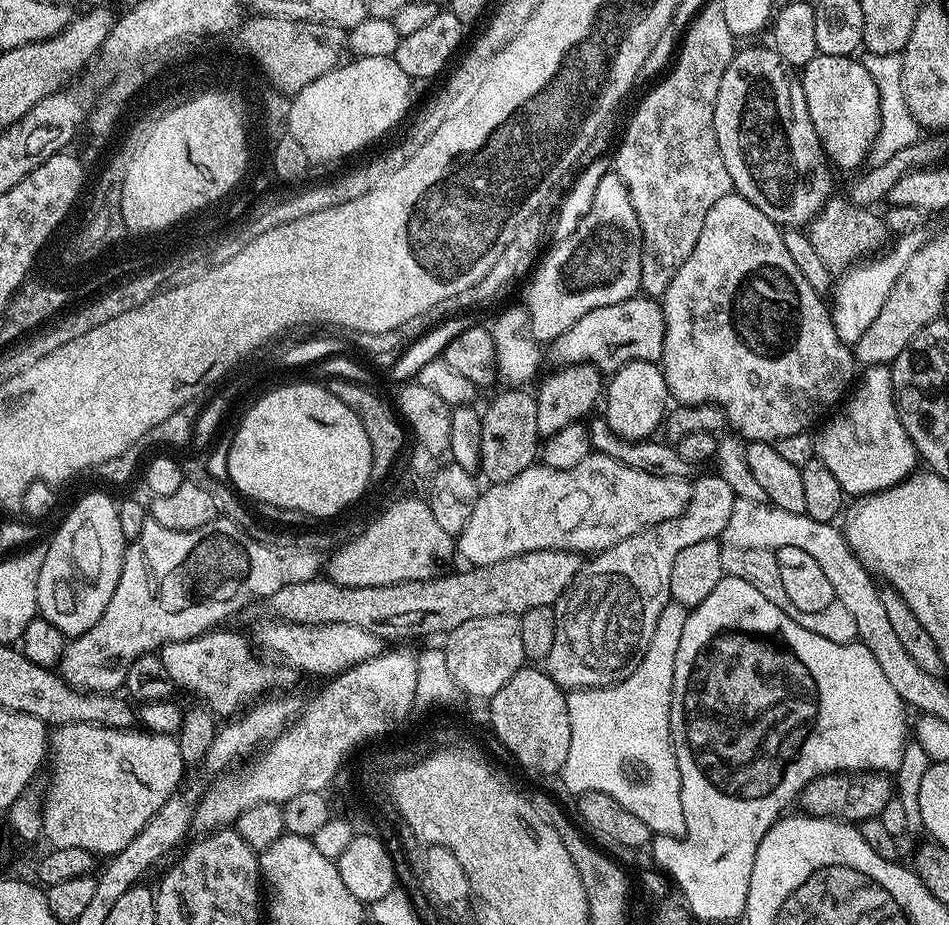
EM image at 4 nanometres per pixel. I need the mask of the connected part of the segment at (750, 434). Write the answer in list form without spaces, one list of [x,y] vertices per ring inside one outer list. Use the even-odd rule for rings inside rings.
[[[739,194],[718,198],[718,202],[710,206],[710,214],[706,214],[706,222],[702,222],[702,234],[698,234],[698,242],[694,242],[694,250],[690,250],[690,258],[682,262],[678,274],[674,274],[674,279],[670,281],[670,286],[666,286],[662,297],[666,322],[662,367],[668,383],[669,397],[677,405],[716,404],[724,412],[725,421],[729,425],[733,424],[737,428],[733,429],[748,442],[754,440],[775,442],[790,434],[809,431],[813,427],[811,424],[818,423],[820,419],[823,421],[849,395],[858,376],[858,361],[853,349],[840,340],[829,305],[825,302],[823,304],[820,300],[823,300],[821,293],[816,292],[814,286],[806,282],[806,278],[802,278],[802,270],[798,270],[794,258],[790,258],[789,252],[786,251],[784,232],[778,225],[770,218],[766,218],[766,214],[758,210],[758,206],[754,206]]]

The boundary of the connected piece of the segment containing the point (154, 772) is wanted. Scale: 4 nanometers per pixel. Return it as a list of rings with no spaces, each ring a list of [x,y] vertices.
[[[62,724],[51,733],[46,752],[50,757],[50,764],[52,760],[52,781],[48,784],[48,793],[43,793],[42,796],[40,822],[43,839],[45,841],[48,839],[50,842],[48,844],[52,848],[81,847],[85,852],[95,854],[97,857],[99,855],[104,856],[103,858],[114,857],[142,830],[146,822],[172,796],[172,793],[181,787],[182,781],[185,779],[186,765],[180,753],[179,739],[172,734],[151,733],[147,730],[136,731],[127,728],[99,728],[96,724]]]

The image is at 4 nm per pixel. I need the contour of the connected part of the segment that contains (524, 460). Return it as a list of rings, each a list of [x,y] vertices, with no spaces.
[[[512,386],[509,392],[500,393],[482,412],[482,454],[479,471],[484,472],[485,481],[501,484],[518,478],[522,470],[537,463],[542,447],[542,437],[538,430],[538,406],[536,397],[523,387]]]

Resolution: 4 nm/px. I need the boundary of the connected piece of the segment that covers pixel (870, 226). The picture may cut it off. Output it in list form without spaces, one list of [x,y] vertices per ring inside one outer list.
[[[839,194],[829,196],[820,213],[806,228],[814,251],[821,256],[822,262],[826,262],[826,266],[834,274],[843,274],[857,262],[875,257],[890,240],[890,233],[884,224],[883,215],[875,216],[872,213],[875,211],[857,206],[843,195],[840,196]]]

